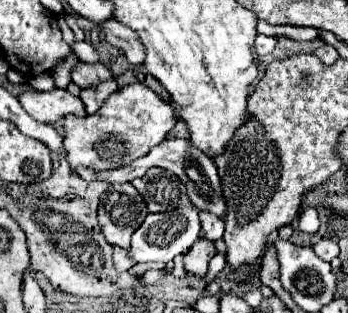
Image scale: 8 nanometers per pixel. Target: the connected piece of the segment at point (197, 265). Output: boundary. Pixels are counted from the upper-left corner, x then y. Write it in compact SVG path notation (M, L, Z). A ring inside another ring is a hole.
M200 238L198 242L194 242L194 246L184 254L184 268L186 272L204 278L208 272L208 262L210 258L216 254L214 242Z

